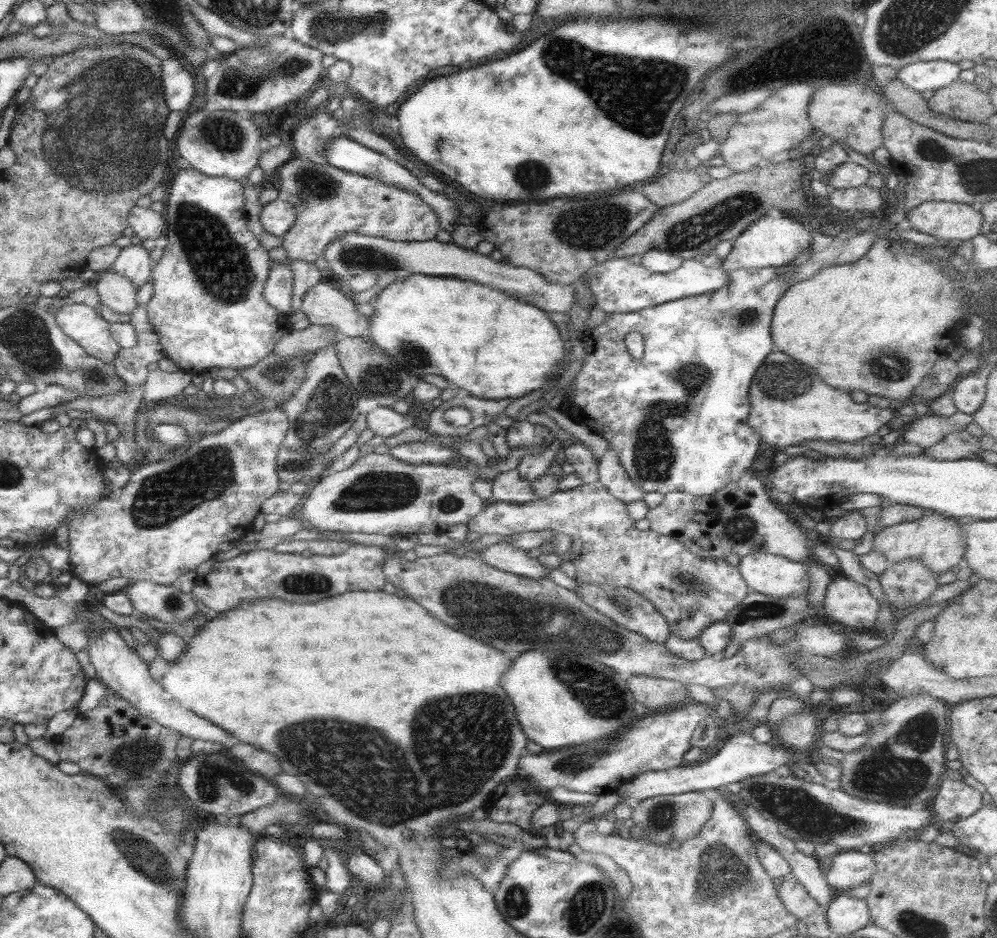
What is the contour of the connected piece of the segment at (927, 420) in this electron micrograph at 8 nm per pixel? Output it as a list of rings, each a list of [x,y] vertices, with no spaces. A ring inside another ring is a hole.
[[[956,411],[951,416],[937,417],[935,414],[926,414],[923,417],[914,417],[906,424],[907,430],[901,430],[900,442],[914,444],[919,448],[929,448],[939,442],[944,434],[961,431],[972,422],[971,415]]]

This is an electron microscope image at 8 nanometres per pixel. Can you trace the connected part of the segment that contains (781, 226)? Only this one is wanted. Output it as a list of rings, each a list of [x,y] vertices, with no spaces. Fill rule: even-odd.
[[[774,213],[763,215],[732,241],[730,251],[722,259],[720,267],[724,271],[729,271],[738,268],[752,270],[753,268],[777,268],[787,264],[796,265],[810,257],[811,244],[809,232],[793,217]]]

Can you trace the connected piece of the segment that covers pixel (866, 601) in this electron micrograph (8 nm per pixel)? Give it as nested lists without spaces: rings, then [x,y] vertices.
[[[843,578],[832,580],[821,608],[829,620],[849,630],[874,628],[879,605],[865,586]]]

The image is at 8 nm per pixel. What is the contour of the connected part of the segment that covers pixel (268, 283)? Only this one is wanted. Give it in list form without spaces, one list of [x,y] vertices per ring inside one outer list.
[[[271,261],[270,271],[265,281],[262,297],[277,312],[289,315],[290,310],[290,268],[287,262]]]

